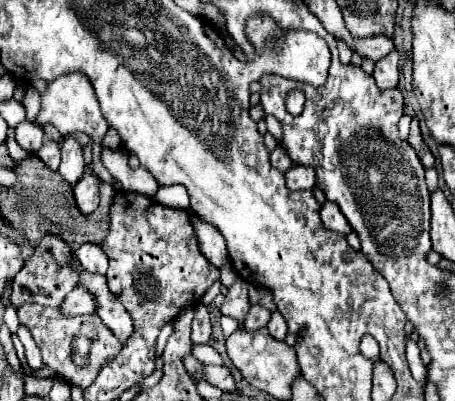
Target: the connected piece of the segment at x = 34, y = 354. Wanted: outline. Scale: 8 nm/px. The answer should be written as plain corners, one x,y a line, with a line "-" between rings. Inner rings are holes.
20,325
20,327
18,327
18,337
20,337
20,341
22,341
24,349
26,349
26,359
28,359
30,369
40,369
40,367
44,367
40,349
38,349
38,345
36,345
36,341
34,341
34,337
32,337
32,333
30,333
30,329
28,329
26,325

